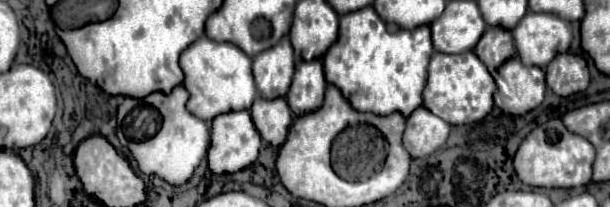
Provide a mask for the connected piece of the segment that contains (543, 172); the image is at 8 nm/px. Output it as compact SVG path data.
M552 118L546 124L534 128L520 144L514 156L514 170L518 178L536 188L574 188L584 186L592 180L592 162L594 162L594 146L564 128L560 118Z

